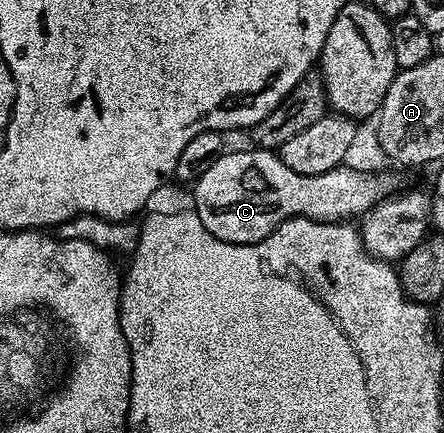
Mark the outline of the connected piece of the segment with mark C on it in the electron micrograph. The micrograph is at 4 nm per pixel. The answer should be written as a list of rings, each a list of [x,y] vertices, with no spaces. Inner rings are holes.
[[[224,150],[223,155],[217,157],[217,161],[213,161],[213,165],[209,165],[209,169],[205,169],[193,184],[193,209],[201,217],[201,225],[205,225],[213,237],[226,243],[259,245],[262,239],[274,236],[287,219],[315,219],[318,223],[355,221],[400,190],[399,179],[395,175],[374,175],[371,171],[358,171],[348,165],[334,167],[320,175],[302,175],[293,173],[293,169],[289,169],[274,150],[250,150]]]

